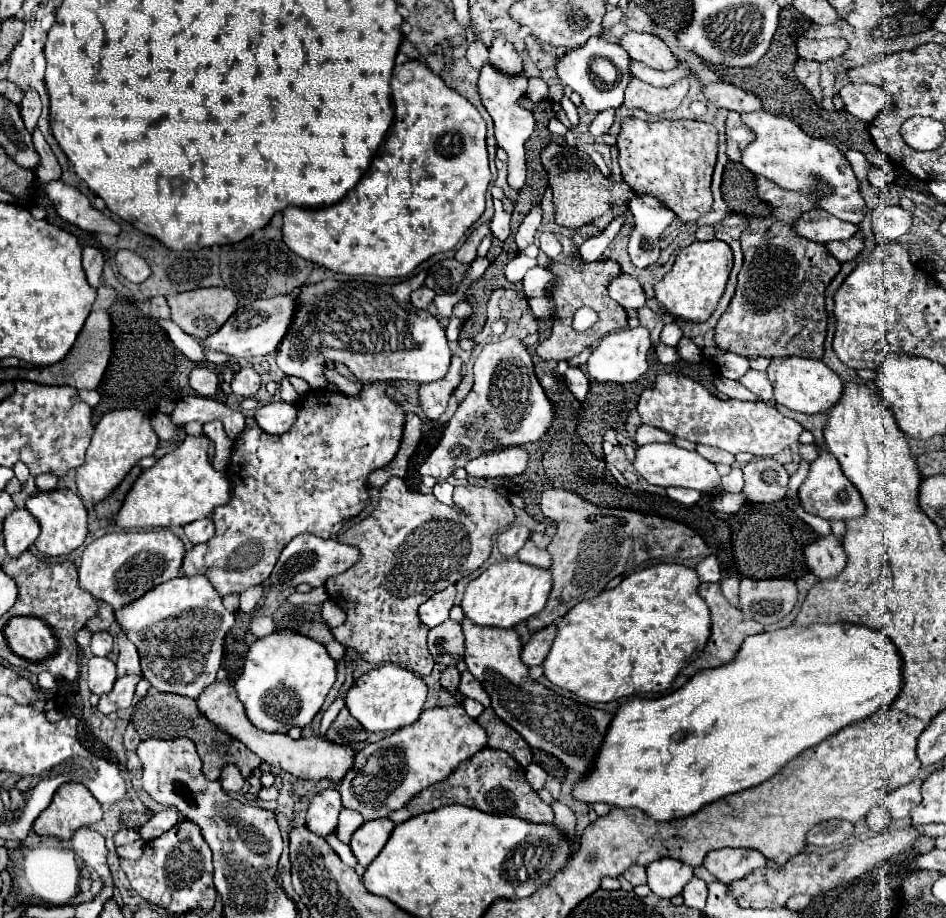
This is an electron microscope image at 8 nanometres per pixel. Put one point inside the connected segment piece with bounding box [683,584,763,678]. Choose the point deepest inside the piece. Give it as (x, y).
(729, 629)

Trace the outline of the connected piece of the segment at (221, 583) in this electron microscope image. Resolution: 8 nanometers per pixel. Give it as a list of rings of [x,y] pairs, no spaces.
[[[387,382],[365,384],[357,396],[333,392],[329,388],[309,390],[299,398],[297,420],[289,432],[273,436],[261,432],[257,422],[247,416],[245,430],[235,438],[225,476],[231,482],[231,500],[213,512],[215,538],[193,546],[183,560],[183,574],[203,574],[217,588],[221,596],[231,592],[243,592],[251,586],[263,584],[285,544],[299,534],[315,534],[323,538],[335,538],[343,524],[357,516],[369,502],[367,476],[387,466],[401,444],[405,412],[403,408],[385,394]]]

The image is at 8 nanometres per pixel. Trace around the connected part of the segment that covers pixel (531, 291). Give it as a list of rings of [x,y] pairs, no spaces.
[[[541,266],[531,268],[523,278],[525,296],[527,298],[531,298],[531,296],[547,296],[551,278],[553,278],[553,274],[547,268],[541,268]]]

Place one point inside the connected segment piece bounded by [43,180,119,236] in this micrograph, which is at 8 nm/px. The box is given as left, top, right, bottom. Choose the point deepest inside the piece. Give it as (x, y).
(72, 206)

